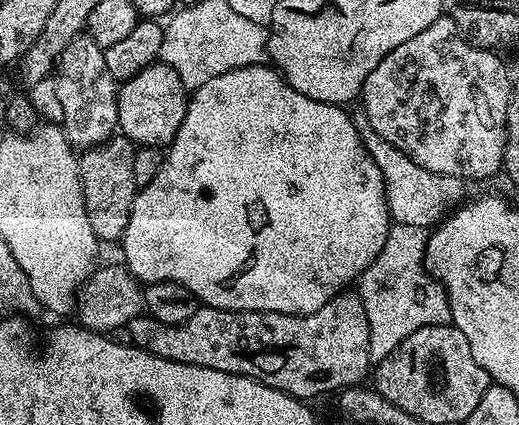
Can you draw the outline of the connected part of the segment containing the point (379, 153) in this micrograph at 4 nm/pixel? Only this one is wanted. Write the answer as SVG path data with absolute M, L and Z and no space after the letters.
M356 113L354 119L369 156L373 156L373 164L381 168L387 207L394 225L434 227L468 197L467 190L463 187L466 186L464 179L429 172L429 168L421 168L413 160L409 160L409 156L405 156L401 148L393 148L393 144L381 140L381 136L377 136L377 132L373 132L373 128L367 124L366 114Z

